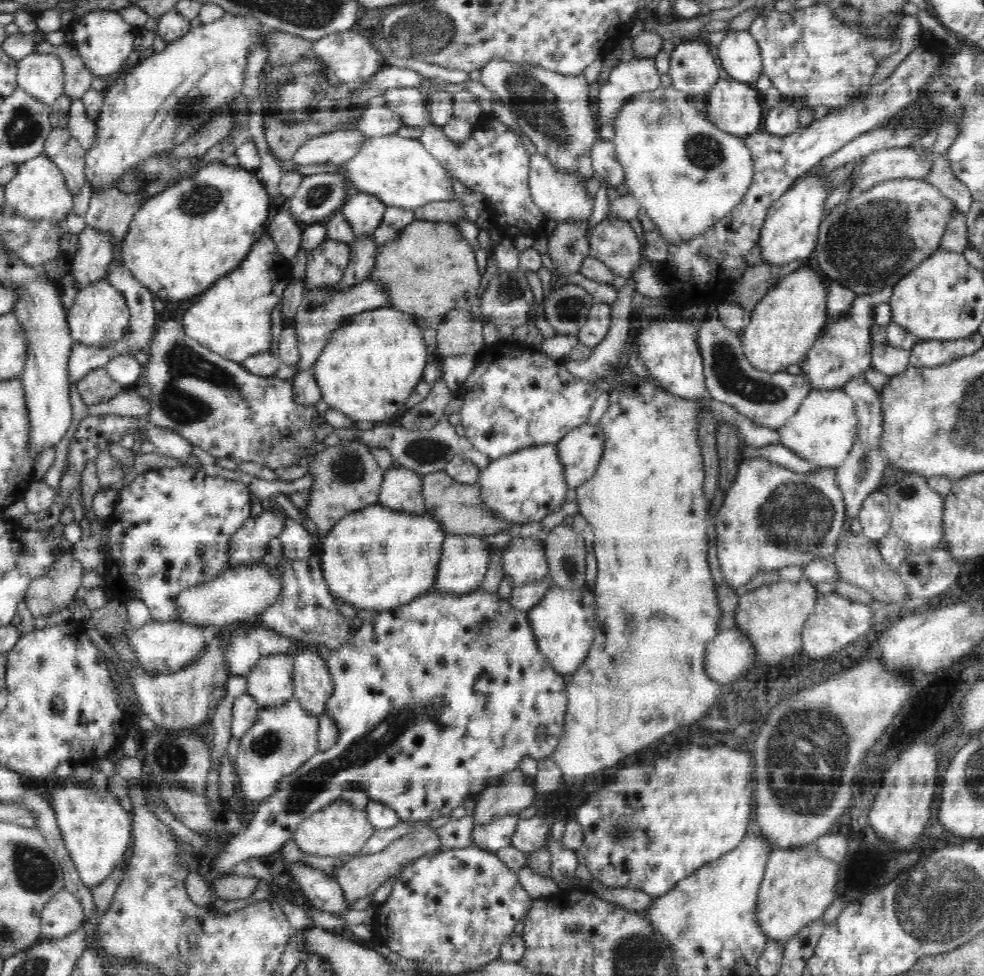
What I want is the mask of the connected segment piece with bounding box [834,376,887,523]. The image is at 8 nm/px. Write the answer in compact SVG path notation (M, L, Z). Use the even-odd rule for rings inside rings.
M856 376L851 381L846 382L842 387L843 391L854 400L856 407L856 414L860 418L858 428L856 427L856 440L852 450L847 454L843 463L834 468L835 479L838 486L842 489L844 502L845 502L845 516L848 520L854 522L852 518L859 515L860 507L865 501L865 498L871 493L876 491L882 484L882 476L886 470L885 453L881 450L882 420L882 405L880 402L880 391L872 387L872 384L864 376Z

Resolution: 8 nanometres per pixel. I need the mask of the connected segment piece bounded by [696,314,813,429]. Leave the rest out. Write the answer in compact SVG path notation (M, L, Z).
M712 314L705 317L698 330L698 344L704 364L705 384L708 396L714 400L733 406L760 426L778 429L793 414L800 403L813 390L812 383L802 375L784 372L761 372L744 356L741 336L726 328L719 318Z

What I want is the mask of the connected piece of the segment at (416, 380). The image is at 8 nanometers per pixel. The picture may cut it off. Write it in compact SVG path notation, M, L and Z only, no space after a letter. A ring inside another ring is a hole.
M374 308L348 318L317 358L315 378L322 399L354 422L387 422L405 409L406 399L421 381L428 348L415 317L396 308Z

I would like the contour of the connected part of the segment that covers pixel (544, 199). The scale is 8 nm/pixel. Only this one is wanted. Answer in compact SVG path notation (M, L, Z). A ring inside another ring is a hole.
M538 153L532 154L529 162L529 187L531 197L548 219L589 220L594 208L594 199L590 197L580 173L564 173L548 157Z

